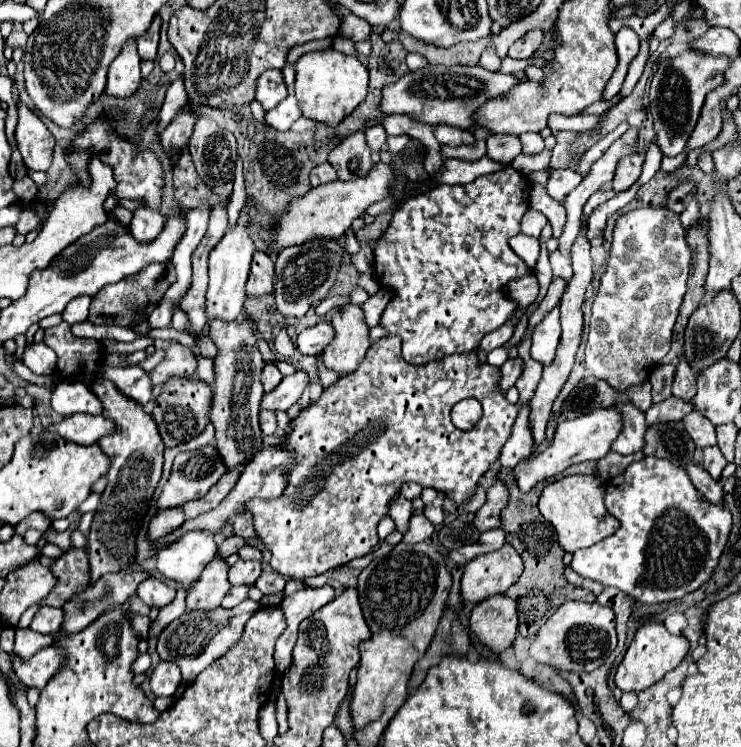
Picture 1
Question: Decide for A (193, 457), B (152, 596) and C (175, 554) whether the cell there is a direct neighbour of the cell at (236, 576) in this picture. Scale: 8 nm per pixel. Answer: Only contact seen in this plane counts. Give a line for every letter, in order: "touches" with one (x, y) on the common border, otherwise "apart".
A: apart
B: apart
C: apart

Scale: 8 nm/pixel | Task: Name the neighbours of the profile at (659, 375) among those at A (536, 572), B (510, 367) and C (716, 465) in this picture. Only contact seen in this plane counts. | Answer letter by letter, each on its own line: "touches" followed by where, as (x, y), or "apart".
A: apart
B: apart
C: apart

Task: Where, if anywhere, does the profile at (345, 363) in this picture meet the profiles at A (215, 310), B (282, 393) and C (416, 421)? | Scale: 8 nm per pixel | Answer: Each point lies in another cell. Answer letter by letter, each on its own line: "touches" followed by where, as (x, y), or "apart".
A: apart
B: apart
C: touches (359, 363)

